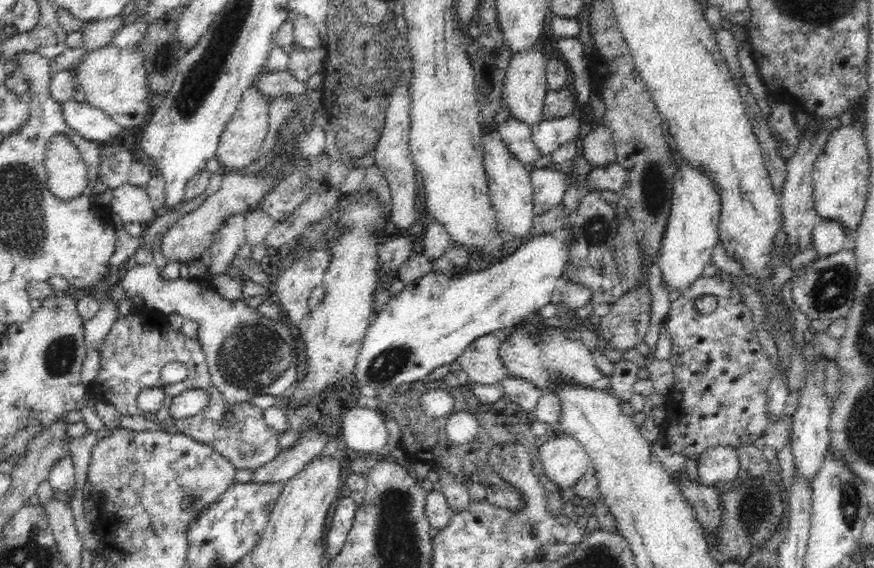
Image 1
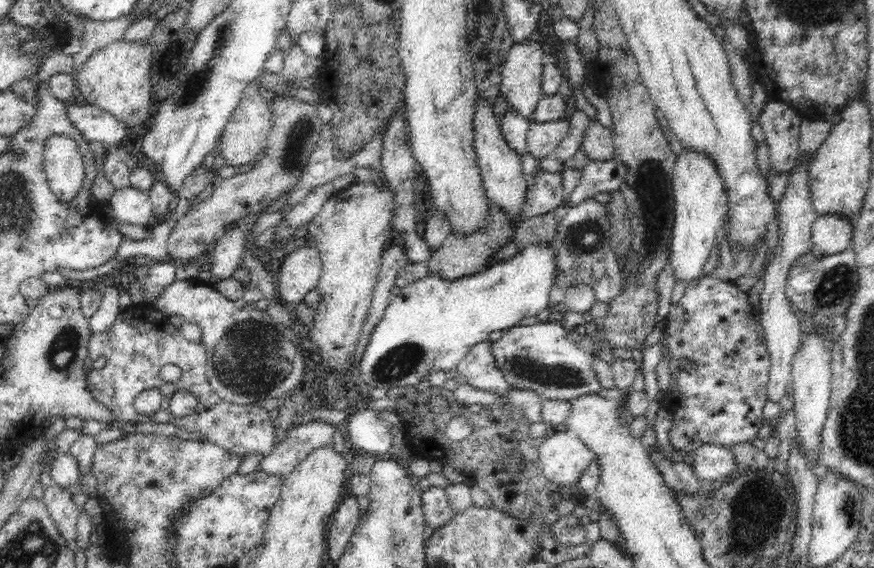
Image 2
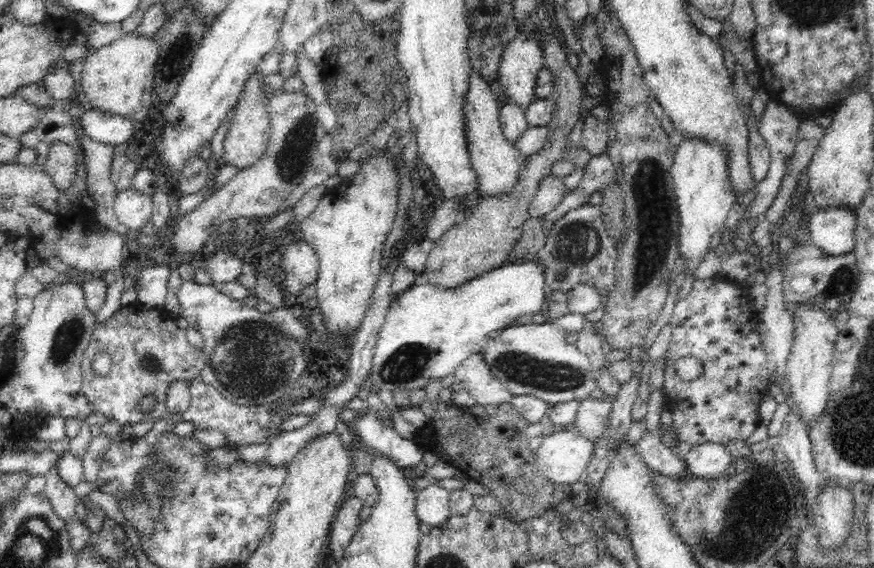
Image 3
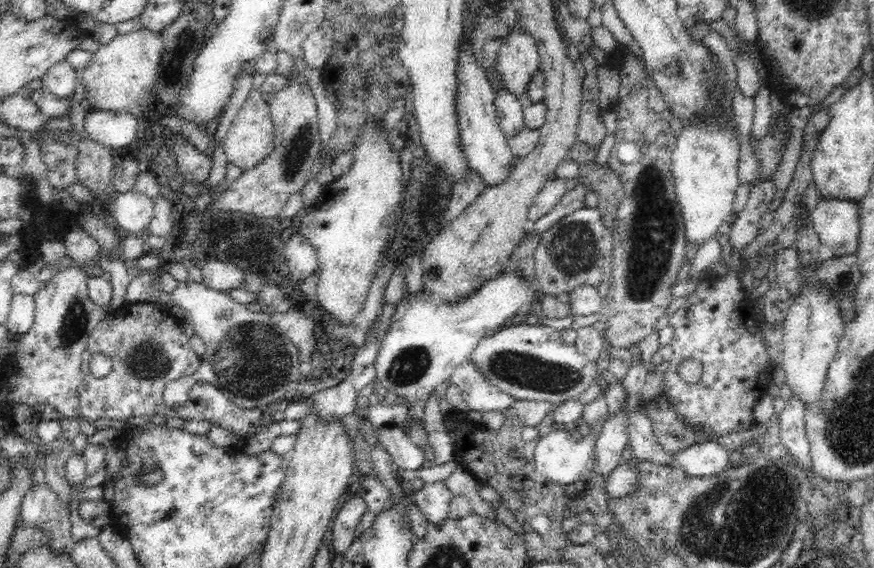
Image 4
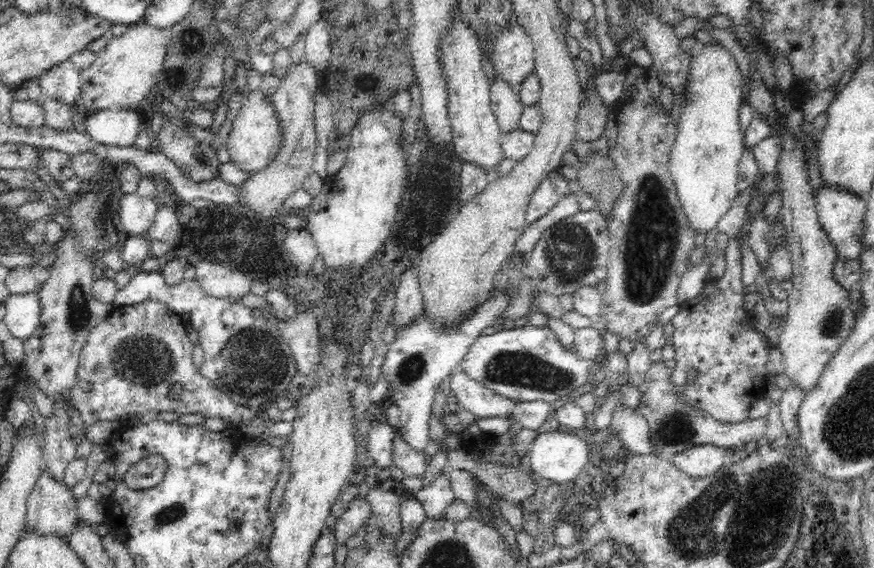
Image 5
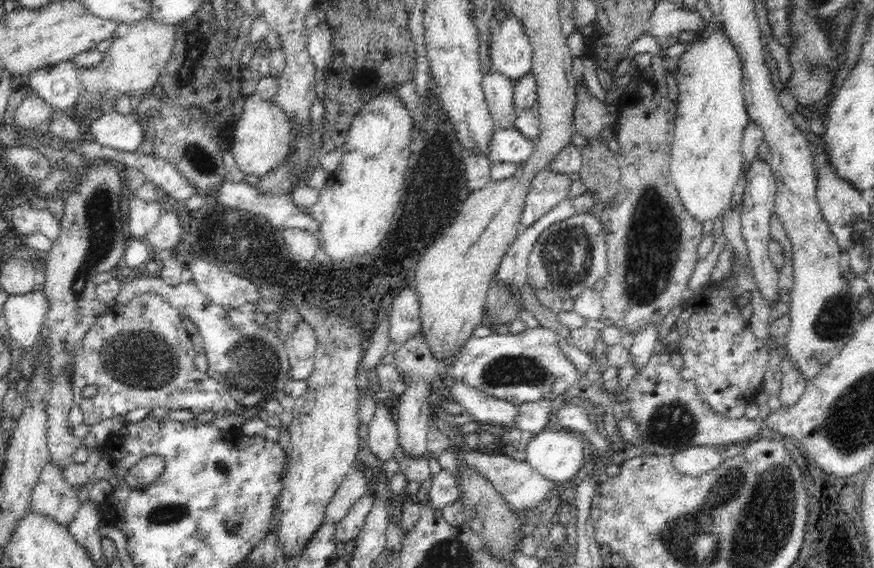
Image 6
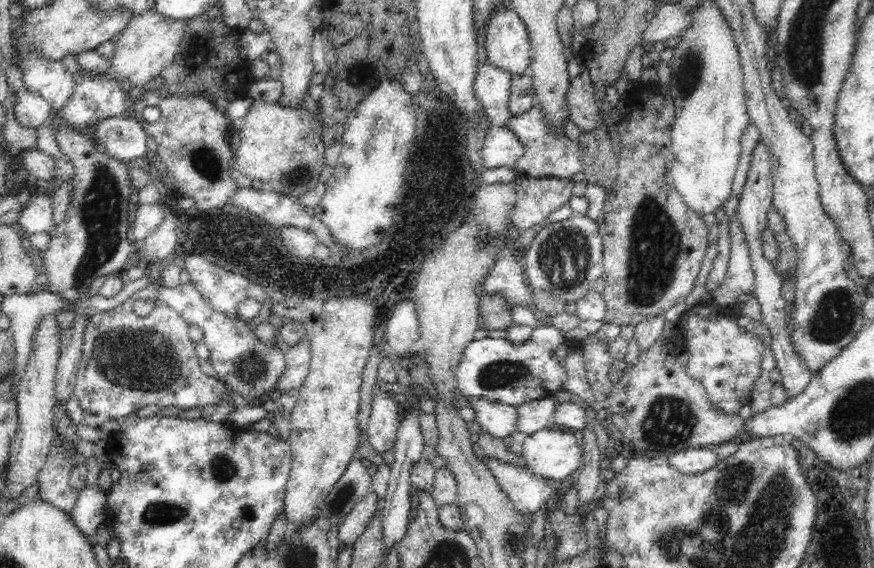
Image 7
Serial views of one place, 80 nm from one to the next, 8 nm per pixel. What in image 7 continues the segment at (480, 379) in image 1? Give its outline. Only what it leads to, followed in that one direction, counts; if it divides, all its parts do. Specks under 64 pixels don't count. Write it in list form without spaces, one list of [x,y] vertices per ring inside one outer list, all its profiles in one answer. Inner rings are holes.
[[[461,392],[459,398],[462,404],[474,409],[475,420],[488,434],[503,439],[516,430],[517,407],[504,405],[498,401],[466,399]]]

